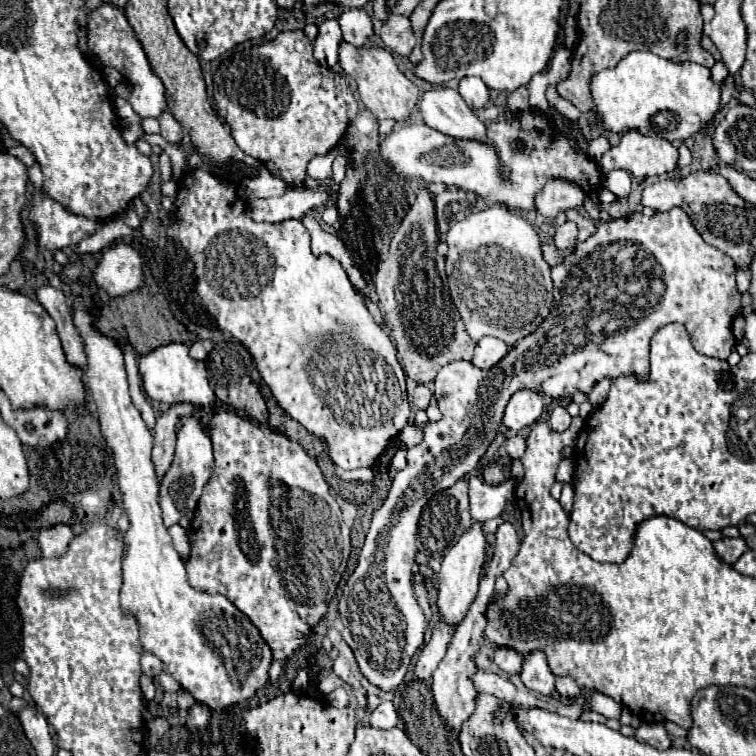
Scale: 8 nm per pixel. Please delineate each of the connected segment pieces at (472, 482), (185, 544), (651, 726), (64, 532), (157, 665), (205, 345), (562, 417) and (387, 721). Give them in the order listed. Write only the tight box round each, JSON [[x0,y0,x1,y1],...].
[[467,477,515,521],[169,525,189,561],[635,723,671,749],[39,525,73,557],[141,653,163,677],[189,341,211,359],[549,405,571,433],[369,701,397,729]]

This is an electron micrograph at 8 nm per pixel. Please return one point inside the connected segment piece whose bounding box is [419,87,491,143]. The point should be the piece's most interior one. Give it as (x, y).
(443, 109)

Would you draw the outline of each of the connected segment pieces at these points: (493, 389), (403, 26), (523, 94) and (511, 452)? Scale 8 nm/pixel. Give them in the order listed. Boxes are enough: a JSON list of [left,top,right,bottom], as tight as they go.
[[339,209,741,691],[379,17,417,57],[507,87,529,111],[505,435,525,461]]

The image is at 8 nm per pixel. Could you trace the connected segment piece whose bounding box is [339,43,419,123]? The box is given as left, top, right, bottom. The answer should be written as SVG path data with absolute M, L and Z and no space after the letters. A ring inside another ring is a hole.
M341 43L339 49L339 65L343 67L345 73L355 77L359 97L363 105L379 119L393 119L397 123L403 123L411 117L417 101L419 101L419 91L417 87L397 69L391 51L387 49L359 49L347 43Z

